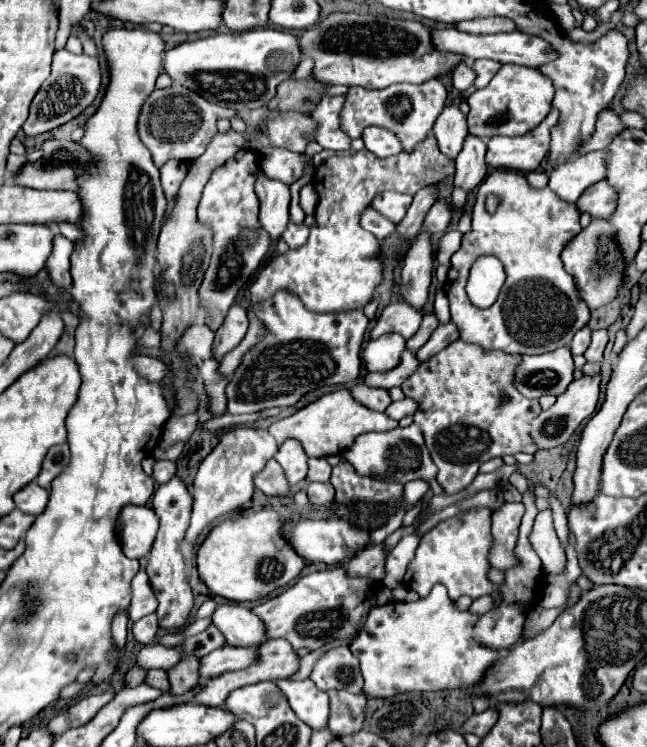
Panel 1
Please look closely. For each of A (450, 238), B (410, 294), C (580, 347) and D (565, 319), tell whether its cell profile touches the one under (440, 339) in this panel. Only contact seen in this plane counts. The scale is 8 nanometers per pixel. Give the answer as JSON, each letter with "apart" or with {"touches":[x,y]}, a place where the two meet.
{"A":"apart","B":"apart","C":"apart","D":{"touches":[455,327]}}

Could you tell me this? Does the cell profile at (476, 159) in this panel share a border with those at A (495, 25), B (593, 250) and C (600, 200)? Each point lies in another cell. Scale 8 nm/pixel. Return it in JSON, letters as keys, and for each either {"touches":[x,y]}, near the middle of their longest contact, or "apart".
{"A":"apart","B":"apart","C":"apart"}

